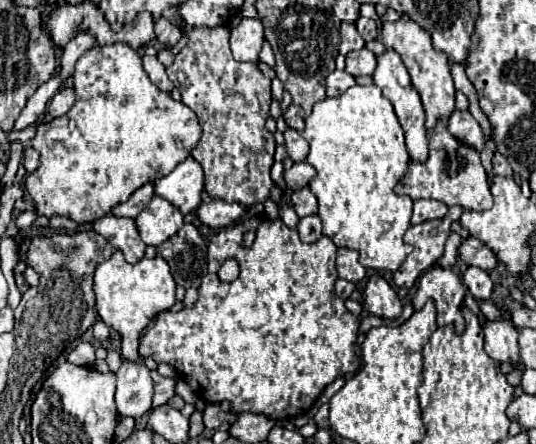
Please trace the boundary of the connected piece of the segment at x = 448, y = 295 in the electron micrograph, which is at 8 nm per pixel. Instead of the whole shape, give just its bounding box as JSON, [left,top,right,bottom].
[412,267,464,331]

